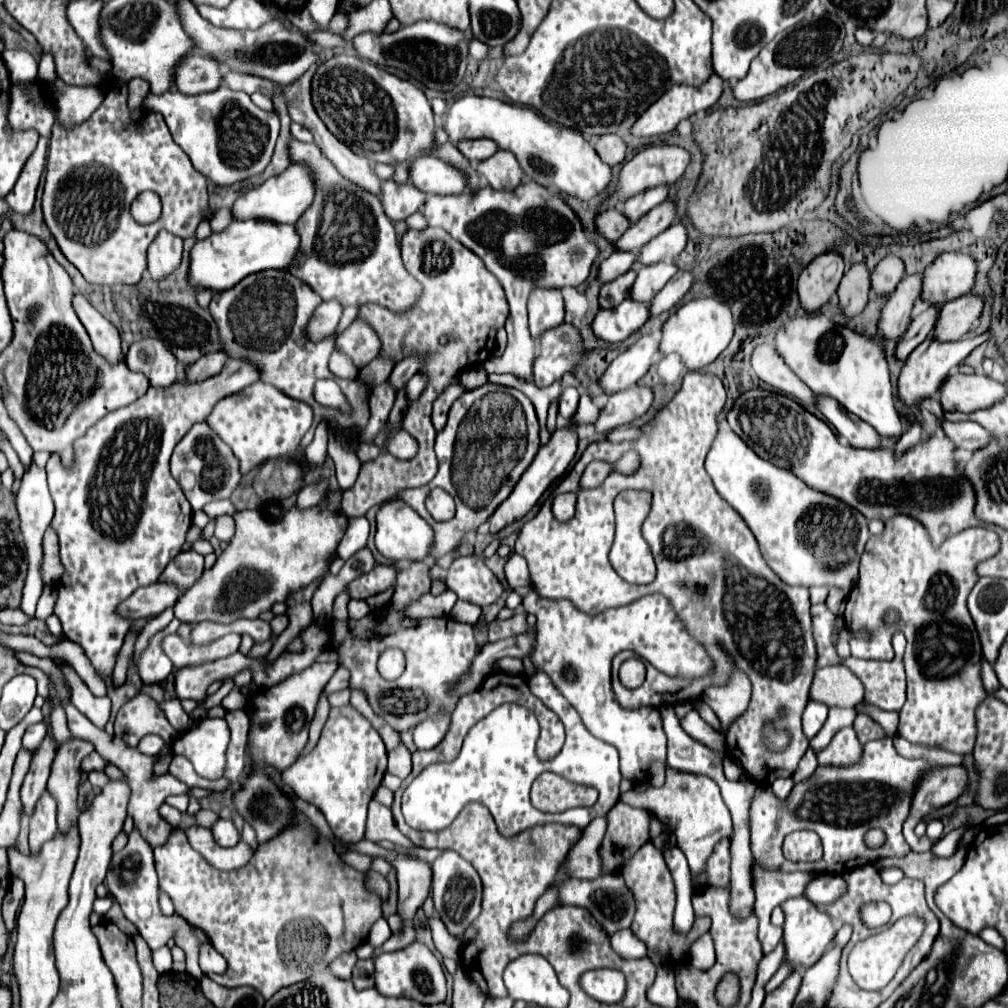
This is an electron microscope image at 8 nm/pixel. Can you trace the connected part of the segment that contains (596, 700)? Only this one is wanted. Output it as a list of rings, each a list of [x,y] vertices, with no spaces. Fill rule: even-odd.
[[[531,590],[523,598],[523,610],[537,616],[535,666],[549,674],[557,688],[561,688],[561,694],[565,694],[571,706],[579,712],[585,728],[589,728],[595,738],[613,744],[619,750],[623,776],[633,782],[645,782],[649,760],[665,762],[665,732],[657,708],[643,706],[637,710],[625,710],[617,704],[611,690],[613,656],[621,650],[633,650],[665,674],[687,680],[709,676],[715,668],[713,658],[703,644],[687,632],[685,622],[663,594],[649,594],[627,606],[589,616],[573,608],[569,600],[547,600]]]

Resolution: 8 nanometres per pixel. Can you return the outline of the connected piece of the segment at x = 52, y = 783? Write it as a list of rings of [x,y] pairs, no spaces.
[[[71,740],[69,744],[59,746],[57,756],[53,760],[47,792],[57,802],[57,824],[61,834],[67,834],[71,828],[75,828],[77,818],[81,816],[81,808],[77,806],[81,760],[91,752],[93,744],[85,740]]]

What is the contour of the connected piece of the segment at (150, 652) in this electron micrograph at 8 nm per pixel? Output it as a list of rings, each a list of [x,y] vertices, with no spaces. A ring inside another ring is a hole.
[[[173,618],[165,630],[157,632],[157,634],[151,638],[149,648],[143,652],[141,664],[139,664],[139,676],[141,676],[143,684],[161,684],[161,682],[167,680],[167,676],[171,674],[173,664],[171,664],[171,660],[167,658],[167,654],[163,652],[161,642],[163,642],[165,636],[175,634],[179,626],[181,626],[181,622],[179,622],[177,618]]]

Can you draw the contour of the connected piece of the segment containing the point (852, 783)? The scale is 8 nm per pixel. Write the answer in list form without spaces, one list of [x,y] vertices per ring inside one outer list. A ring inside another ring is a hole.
[[[891,738],[863,744],[863,754],[857,764],[851,766],[819,766],[811,778],[795,784],[793,792],[785,802],[777,800],[771,786],[757,788],[751,804],[751,850],[757,862],[771,870],[795,872],[833,872],[845,874],[857,866],[873,864],[881,858],[905,858],[911,848],[901,834],[901,826],[909,816],[915,790],[929,770],[943,768],[925,758],[903,758],[893,748]],[[879,828],[887,840],[879,848],[867,848],[867,830]],[[795,830],[813,830],[823,842],[823,858],[811,864],[791,862],[783,856],[783,838]]]

